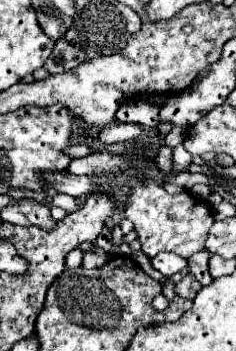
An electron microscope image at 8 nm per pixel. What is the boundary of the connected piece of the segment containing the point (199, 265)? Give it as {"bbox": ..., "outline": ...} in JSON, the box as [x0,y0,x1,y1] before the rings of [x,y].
{"bbox":[189,250,213,286],"outline":[[[203,250],[203,252],[197,252],[195,256],[189,258],[189,260],[191,260],[191,268],[189,268],[189,272],[197,278],[197,282],[199,282],[201,286],[207,286],[207,284],[213,282],[211,274],[209,274],[209,266],[207,266],[209,256],[211,256],[211,252]]]}

